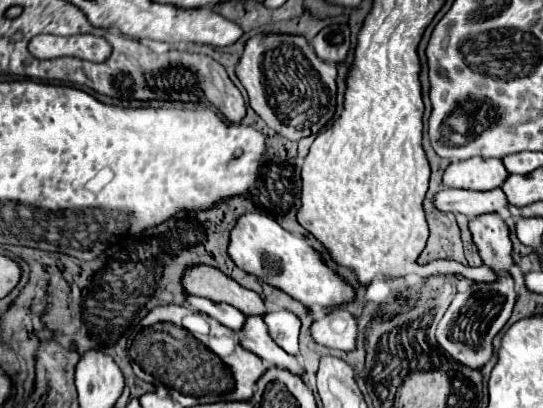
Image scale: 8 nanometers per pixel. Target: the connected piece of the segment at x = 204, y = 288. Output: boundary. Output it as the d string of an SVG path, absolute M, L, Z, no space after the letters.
M207 264L191 266L191 270L185 270L183 290L187 290L187 294L203 296L203 298L209 298L213 302L231 304L247 316L249 314L263 316L267 312L263 300L255 292L239 286L227 274L223 274L217 268L207 266Z

